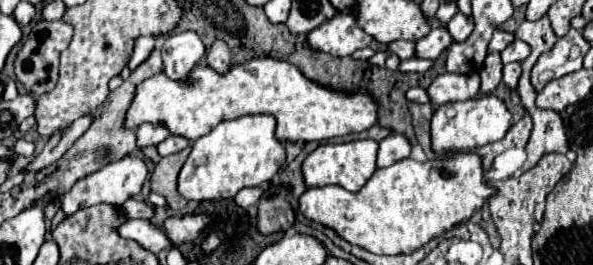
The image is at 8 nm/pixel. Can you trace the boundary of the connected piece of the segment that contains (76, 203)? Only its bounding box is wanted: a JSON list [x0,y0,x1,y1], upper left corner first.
[62,155,148,215]

